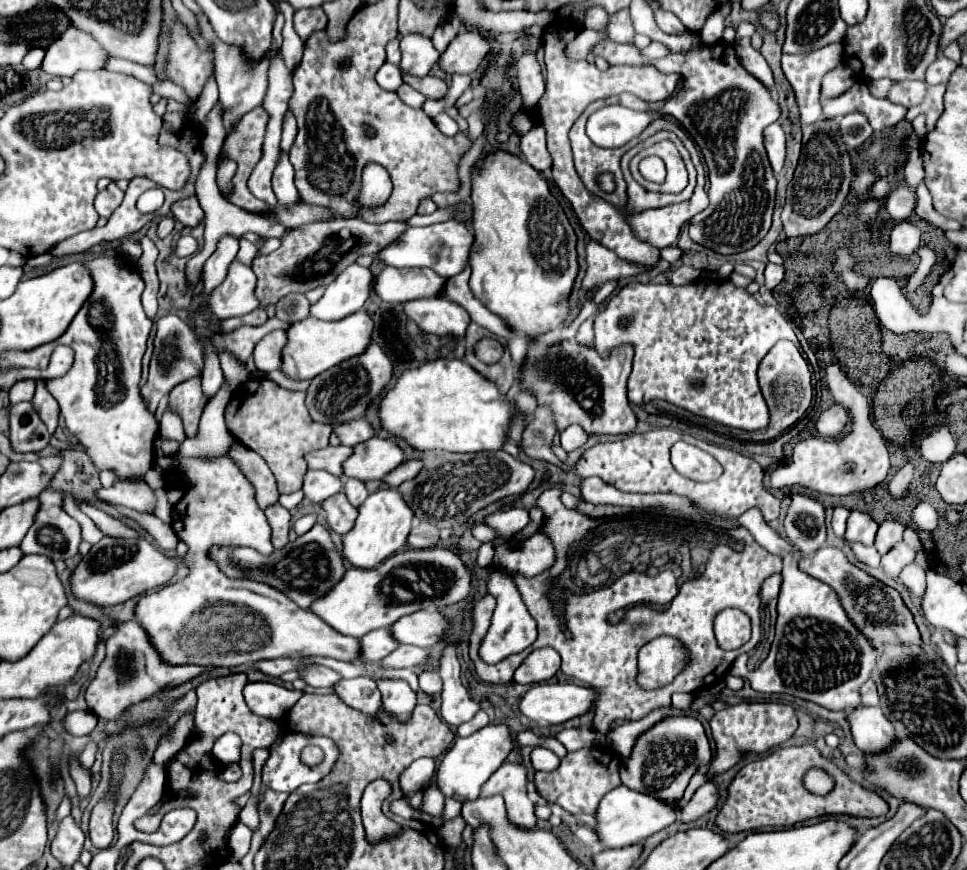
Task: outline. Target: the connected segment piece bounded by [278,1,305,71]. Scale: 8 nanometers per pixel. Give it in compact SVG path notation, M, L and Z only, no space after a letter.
M284 1L278 3L278 9L284 15L284 27L282 30L283 42L280 51L286 67L293 71L302 60L305 43L298 37L294 29L294 9L290 9L290 5L286 5Z

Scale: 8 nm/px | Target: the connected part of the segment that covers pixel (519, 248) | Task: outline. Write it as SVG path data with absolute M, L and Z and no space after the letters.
M484 147L484 153L480 157L480 161L474 165L472 169L472 229L474 229L474 245L472 245L472 251L470 251L470 267L472 267L472 277L470 277L470 289L472 293L496 315L500 315L512 329L516 331L524 331L526 335L540 335L540 333L546 333L546 331L552 331L556 325L564 323L566 315L568 315L568 293L572 289L572 283L576 279L576 273L578 273L578 263L576 263L576 235L574 235L574 229L570 227L568 223L568 217L564 215L560 203L552 197L550 189L548 189L548 183L546 179L530 165L526 163L524 159L508 153L508 151L502 151L502 149L492 149L492 147Z

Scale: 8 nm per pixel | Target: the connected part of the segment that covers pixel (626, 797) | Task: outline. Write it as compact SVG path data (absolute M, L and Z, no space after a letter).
M624 785L610 791L598 805L596 811L596 835L604 847L628 847L640 843L642 839L650 837L652 833L668 827L678 819L680 809L672 809L654 797L646 797L642 793L634 793Z

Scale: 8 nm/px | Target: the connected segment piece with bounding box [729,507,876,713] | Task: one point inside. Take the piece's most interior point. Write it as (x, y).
(817, 656)

